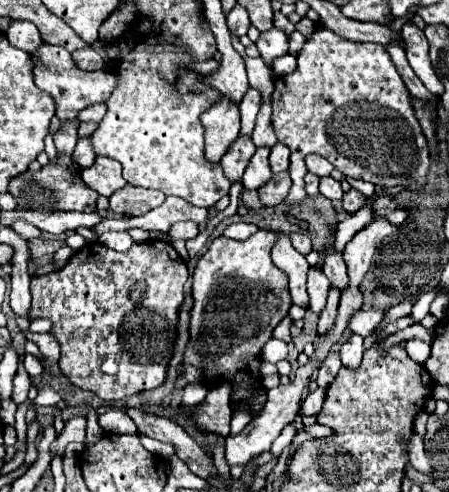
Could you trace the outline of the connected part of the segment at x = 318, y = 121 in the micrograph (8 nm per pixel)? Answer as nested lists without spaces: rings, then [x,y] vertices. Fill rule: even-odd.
[[[318,26],[312,38],[302,46],[296,70],[274,80],[270,104],[272,128],[276,132],[276,138],[292,150],[290,178],[294,184],[286,198],[290,206],[302,204],[306,200],[304,158],[308,154],[320,154],[326,160],[330,160],[336,166],[336,170],[344,176],[372,182],[378,188],[402,186],[410,192],[422,192],[422,188],[426,186],[428,168],[432,162],[428,144],[420,124],[416,122],[416,116],[412,114],[412,106],[408,104],[408,88],[404,86],[400,74],[392,66],[392,60],[388,58],[384,46],[348,42],[332,34],[332,30],[324,30],[324,26]]]

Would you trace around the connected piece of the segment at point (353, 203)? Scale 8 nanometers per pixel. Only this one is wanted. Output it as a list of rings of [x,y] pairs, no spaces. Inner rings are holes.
[[[350,190],[344,194],[344,210],[348,210],[350,214],[354,214],[364,202],[366,202],[366,196],[360,194],[358,190]]]

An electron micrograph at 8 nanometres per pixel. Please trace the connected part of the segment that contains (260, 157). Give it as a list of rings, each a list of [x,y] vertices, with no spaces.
[[[258,148],[256,154],[252,156],[252,162],[248,164],[242,182],[244,182],[244,190],[260,190],[270,178],[272,178],[272,170],[268,164],[268,148]]]

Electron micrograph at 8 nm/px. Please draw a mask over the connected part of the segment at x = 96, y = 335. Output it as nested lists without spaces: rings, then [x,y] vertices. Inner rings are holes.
[[[164,240],[132,244],[128,252],[116,252],[100,242],[88,242],[72,254],[62,270],[32,278],[30,318],[52,320],[50,334],[62,350],[60,370],[74,386],[88,390],[106,402],[122,400],[142,390],[158,388],[164,382],[166,364],[170,360],[170,332],[176,328],[176,314],[184,300],[186,280],[186,262],[178,256],[172,244]]]

